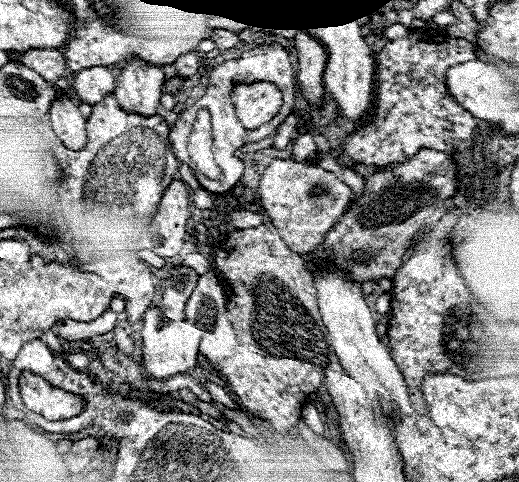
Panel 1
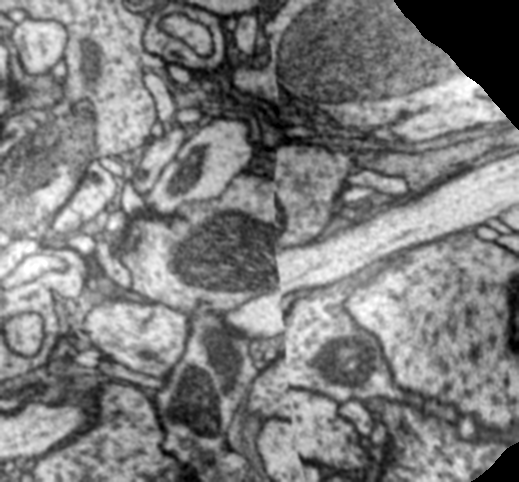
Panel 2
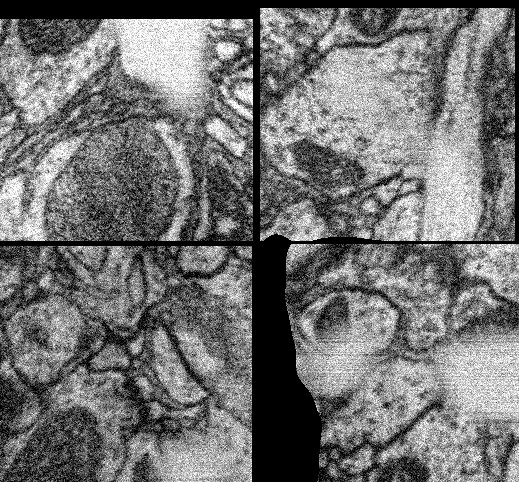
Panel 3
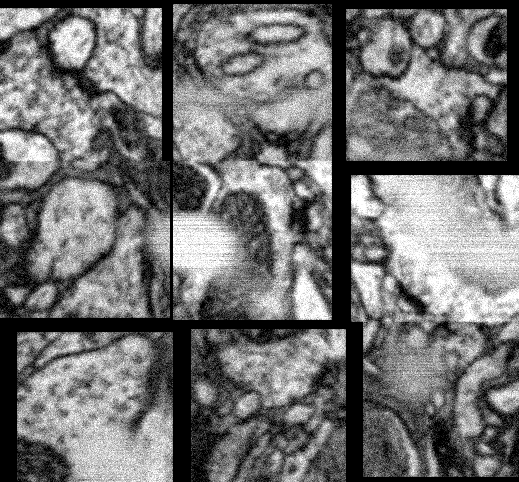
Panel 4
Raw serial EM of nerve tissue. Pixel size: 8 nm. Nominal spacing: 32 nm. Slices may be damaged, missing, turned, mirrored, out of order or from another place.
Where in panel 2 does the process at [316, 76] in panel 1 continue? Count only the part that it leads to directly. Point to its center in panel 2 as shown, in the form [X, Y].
[7, 403]

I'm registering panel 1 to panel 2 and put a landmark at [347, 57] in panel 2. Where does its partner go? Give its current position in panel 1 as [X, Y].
[192, 479]

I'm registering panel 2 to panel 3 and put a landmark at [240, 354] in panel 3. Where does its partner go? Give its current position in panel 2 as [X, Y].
[40, 154]

